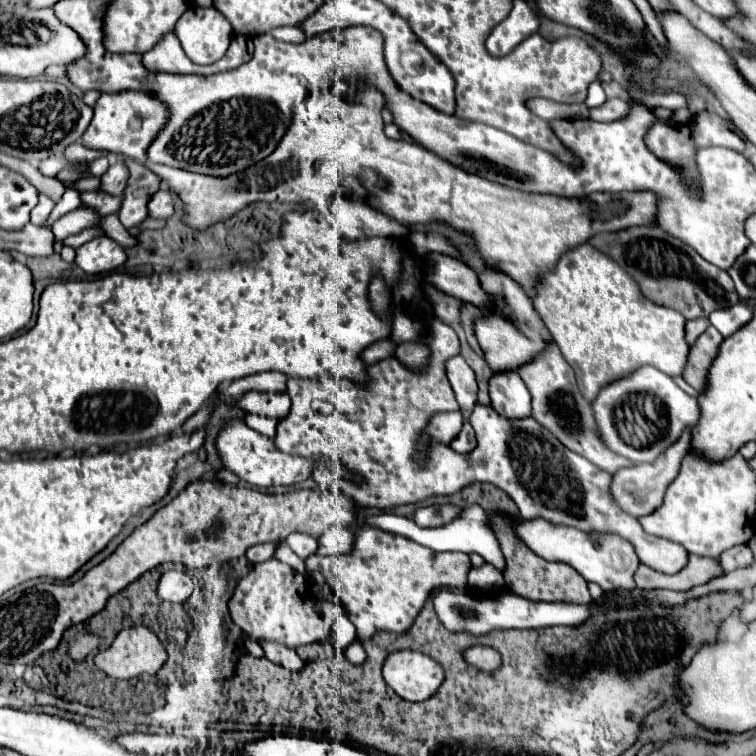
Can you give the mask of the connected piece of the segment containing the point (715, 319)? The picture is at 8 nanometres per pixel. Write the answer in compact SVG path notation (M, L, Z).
M744 303L734 305L732 309L728 309L728 313L718 313L714 311L710 315L710 323L722 333L722 337L732 335L734 331L738 331L744 323L748 323L752 319L752 309L746 307Z

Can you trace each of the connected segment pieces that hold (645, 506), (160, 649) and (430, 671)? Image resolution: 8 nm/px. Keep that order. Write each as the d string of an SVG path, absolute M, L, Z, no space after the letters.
M690 429L684 431L684 437L680 437L672 447L668 447L656 461L652 463L638 463L632 467L622 467L612 475L612 497L614 501L632 517L642 517L652 513L664 497L664 491L668 489L668 485L672 483L672 479L676 479L678 471L680 471L680 463L684 459L684 455L688 453L690 447Z
M128 627L128 629L122 629L118 633L118 637L114 639L114 643L110 645L104 651L100 651L94 658L94 663L100 670L106 675L118 679L130 679L130 677L136 677L140 673L148 673L148 675L156 675L158 669L166 663L166 649L164 645L160 643L160 639L148 629L148 627Z
M406 649L388 655L382 677L406 701L426 701L440 687L444 671L434 659Z

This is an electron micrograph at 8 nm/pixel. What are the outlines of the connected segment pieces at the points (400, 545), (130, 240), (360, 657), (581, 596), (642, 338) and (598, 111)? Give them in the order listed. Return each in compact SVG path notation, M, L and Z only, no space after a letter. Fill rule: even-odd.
M360 527L354 549L348 555L316 561L316 575L310 577L318 587L332 589L340 597L348 619L354 623L356 631L366 631L366 639L372 639L376 631L408 631L408 627L412 627L416 615L420 613L424 601L428 599L428 593L434 587L442 585L466 589L466 575L470 569L471 562L466 553L432 551L408 537L386 533L382 529ZM370 555L376 555L382 561L370 561ZM384 557L388 563L384 561Z
M106 215L102 221L100 221L100 227L104 229L104 233L112 239L116 239L118 243L122 243L122 247L134 247L138 243L136 237L132 237L126 227L120 223L120 219L116 219L116 215Z
M354 641L346 649L346 653L344 653L346 659L350 661L350 663L356 663L356 665L360 665L360 663L364 663L364 659L366 659L366 653L363 649L363 646L360 641Z
M494 515L492 517L492 527L496 535L500 537L502 543L502 553L506 557L506 569L504 569L504 579L506 585L516 591L518 595L528 595L528 599L540 599L540 601L572 601L572 603L586 603L590 601L588 593L588 583L582 579L578 571L564 563L550 563L542 557L538 557L534 551L530 551L510 529L508 521Z
M588 243L570 249L556 265L556 271L544 277L544 281L538 287L534 307L546 323L552 339L560 347L564 359L574 369L578 389L588 403L596 399L602 387L610 385L612 381L624 375L630 375L642 365L652 365L670 377L682 375L688 353L688 343L684 339L686 319L674 309L660 307L648 301L636 287L636 281L624 269L620 269L618 263L612 263L608 255L596 251Z
M607 98L604 105L588 109L590 117L594 121L612 121L612 119L620 119L628 114L629 102L620 98Z

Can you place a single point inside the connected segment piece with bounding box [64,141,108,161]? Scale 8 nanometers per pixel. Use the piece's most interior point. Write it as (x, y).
(76, 151)

